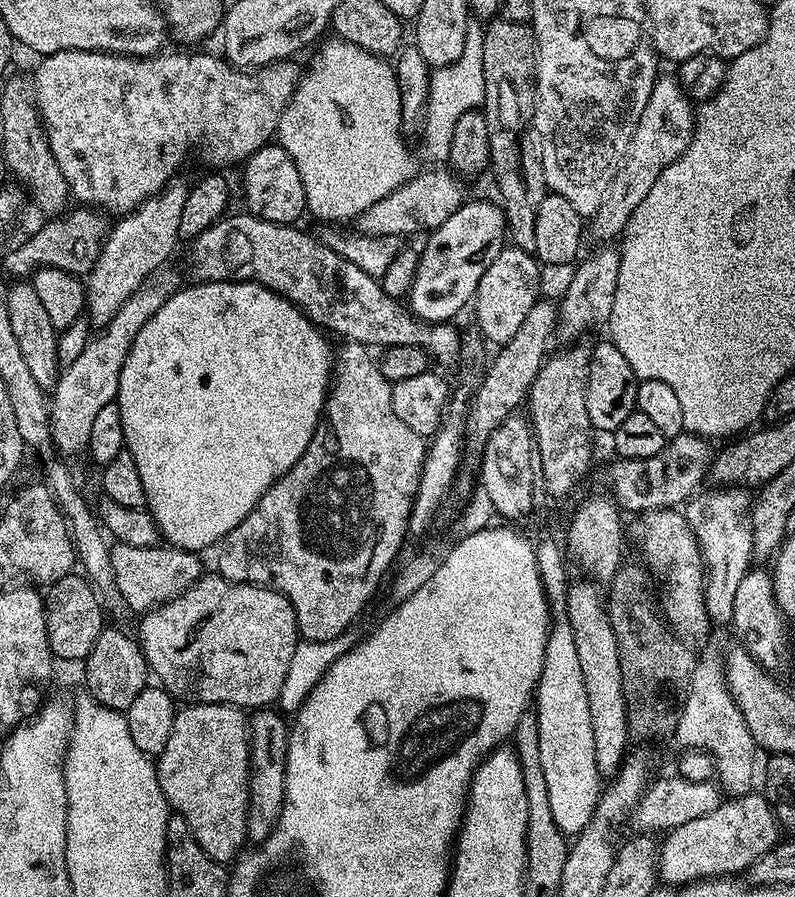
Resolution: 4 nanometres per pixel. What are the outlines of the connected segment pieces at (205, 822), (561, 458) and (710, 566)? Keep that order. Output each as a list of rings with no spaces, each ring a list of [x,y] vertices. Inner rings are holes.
[[[188,704],[174,718],[174,730],[166,738],[166,746],[155,757],[158,782],[168,800],[169,809],[190,826],[192,837],[217,864],[231,865],[240,855],[248,835],[250,793],[250,720],[233,704]]]
[[[576,342],[560,351],[564,352],[553,351],[541,364],[526,399],[538,467],[545,479],[546,490],[553,498],[570,495],[583,482],[584,475],[592,464],[592,436],[594,437],[590,413],[586,410],[586,382],[590,378],[591,347],[587,343],[584,345],[584,342]]]
[[[720,486],[717,492],[704,492],[692,496],[683,509],[690,530],[704,556],[704,601],[709,621],[731,621],[734,614],[734,594],[742,578],[750,571],[752,554],[752,525],[750,523],[750,499],[743,487]]]

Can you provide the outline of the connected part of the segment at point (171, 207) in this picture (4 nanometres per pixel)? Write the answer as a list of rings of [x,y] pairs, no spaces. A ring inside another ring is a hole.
[[[173,182],[111,225],[104,249],[86,276],[86,316],[93,325],[109,324],[130,294],[167,265],[164,263],[171,258],[176,244],[181,243],[178,225],[182,223],[182,206],[186,206],[188,190],[187,183]]]

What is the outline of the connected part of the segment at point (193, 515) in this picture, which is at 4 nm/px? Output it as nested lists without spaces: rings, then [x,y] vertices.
[[[210,280],[193,285],[193,288],[181,287],[173,291],[158,310],[158,314],[154,314],[154,318],[150,318],[150,322],[142,326],[140,335],[133,338],[130,354],[122,366],[122,378],[118,382],[118,394],[114,403],[122,410],[124,446],[134,458],[134,466],[138,466],[144,503],[159,526],[161,537],[171,547],[200,554],[203,553],[203,548],[211,549],[219,545],[221,538],[230,534],[230,530],[234,530],[234,526],[238,526],[238,522],[242,522],[242,518],[246,518],[246,514],[254,510],[262,494],[270,490],[270,486],[279,476],[285,476],[294,466],[294,462],[302,458],[306,446],[310,446],[326,412],[330,381],[334,375],[334,348],[333,345],[328,345],[329,337],[312,323],[301,308],[294,306],[278,293],[271,292],[266,286],[252,284],[249,280]]]

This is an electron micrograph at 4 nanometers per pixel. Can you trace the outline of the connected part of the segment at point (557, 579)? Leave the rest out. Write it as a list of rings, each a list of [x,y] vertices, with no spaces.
[[[548,536],[535,543],[536,560],[539,562],[539,576],[547,595],[549,611],[549,630],[547,646],[544,648],[543,672],[534,694],[534,715],[538,722],[539,761],[542,762],[542,774],[545,775],[547,794],[550,797],[550,810],[554,822],[567,836],[576,836],[592,820],[602,791],[602,777],[597,770],[594,755],[594,730],[591,729],[590,706],[586,697],[585,679],[582,678],[582,664],[578,657],[578,648],[574,643],[573,627],[568,612],[568,585],[570,577],[564,564],[564,550],[556,539]]]

